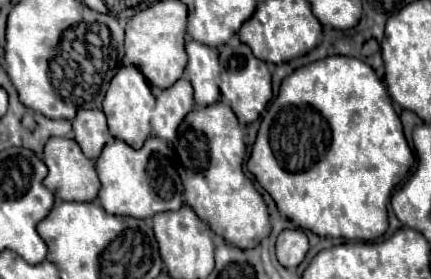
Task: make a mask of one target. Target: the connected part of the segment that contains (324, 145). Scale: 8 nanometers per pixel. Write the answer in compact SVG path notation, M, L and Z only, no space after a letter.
M330 56L330 58L324 58L324 60L312 62L308 66L302 66L298 70L294 70L294 74L284 78L284 82L280 86L280 92L278 92L278 98L262 114L262 124L260 124L256 144L254 144L250 160L248 160L248 170L254 174L254 178L260 182L260 186L274 198L278 210L286 218L290 218L296 226L300 226L304 230L312 230L314 234L328 236L328 238L376 240L388 228L388 200L390 200L390 194L392 194L394 186L408 174L412 164L414 164L414 154L408 148L408 142L404 138L400 118L398 118L398 114L392 106L392 100L390 100L390 96L388 96L388 92L382 84L382 80L376 76L376 72L358 58Z

